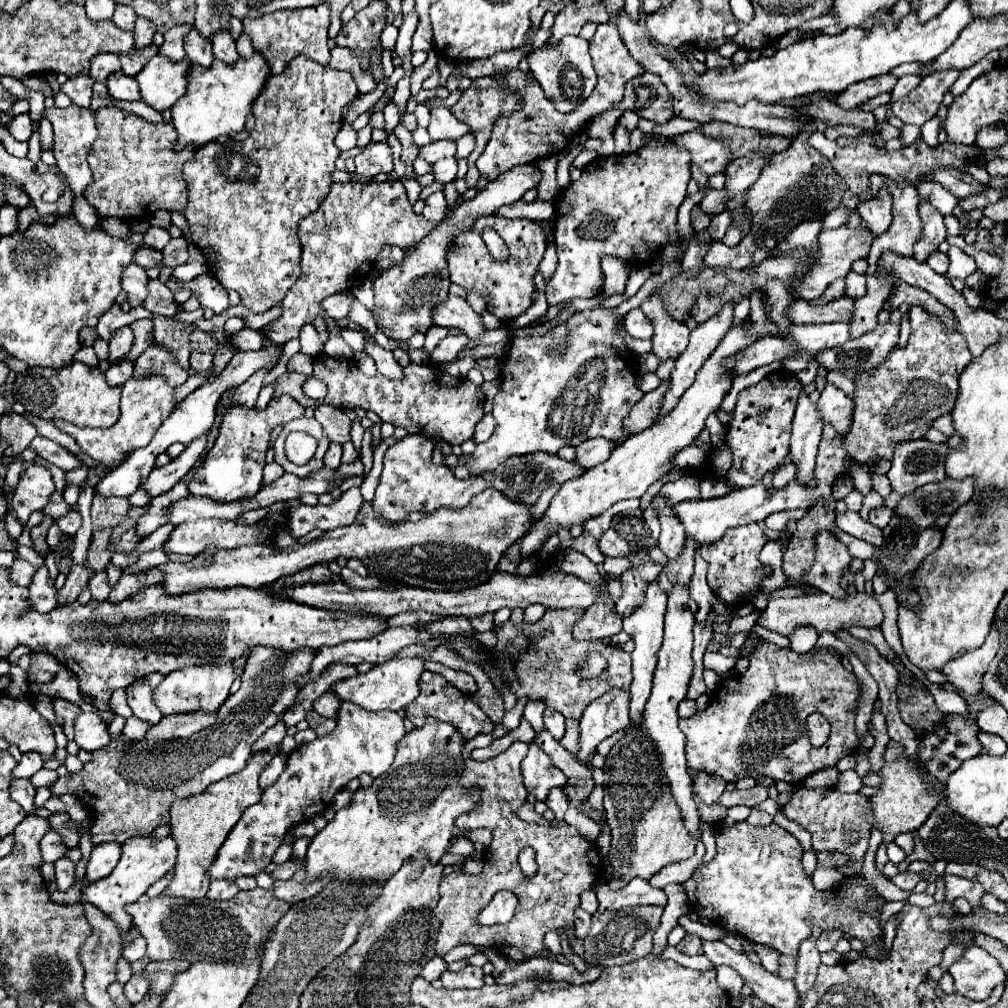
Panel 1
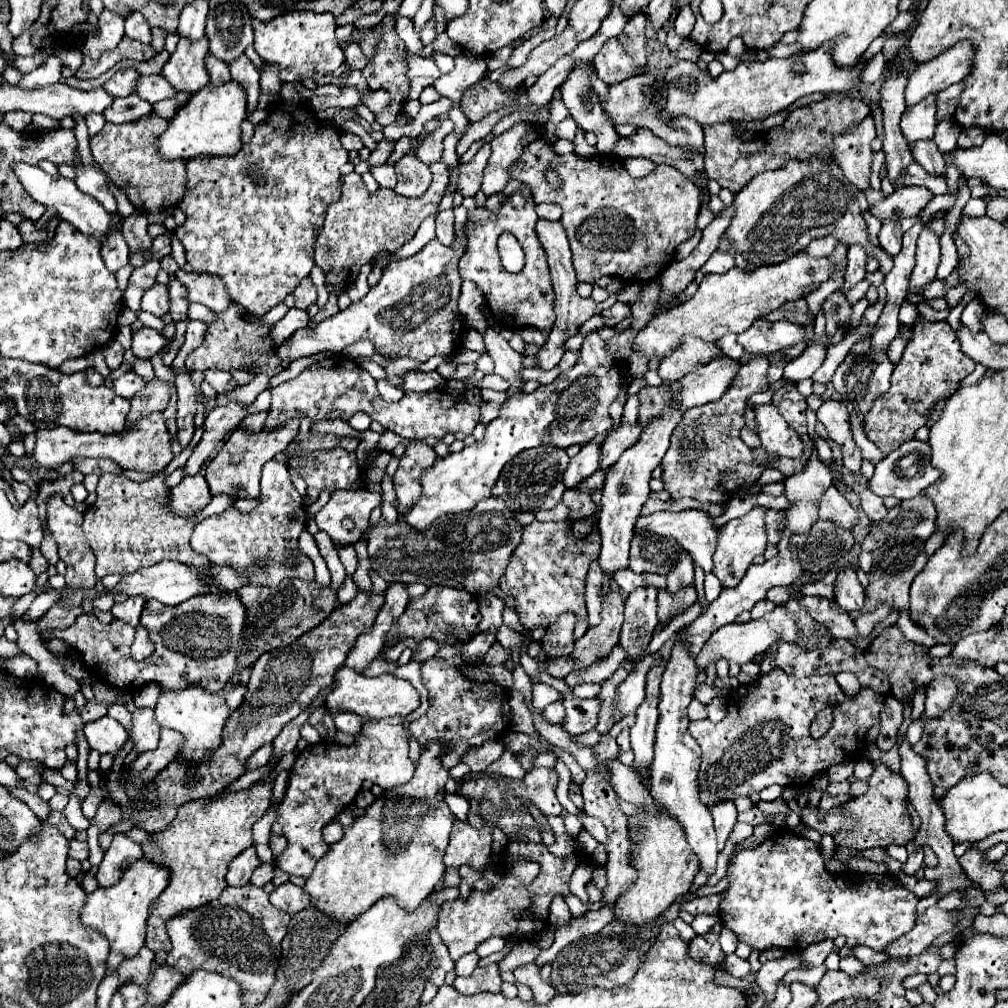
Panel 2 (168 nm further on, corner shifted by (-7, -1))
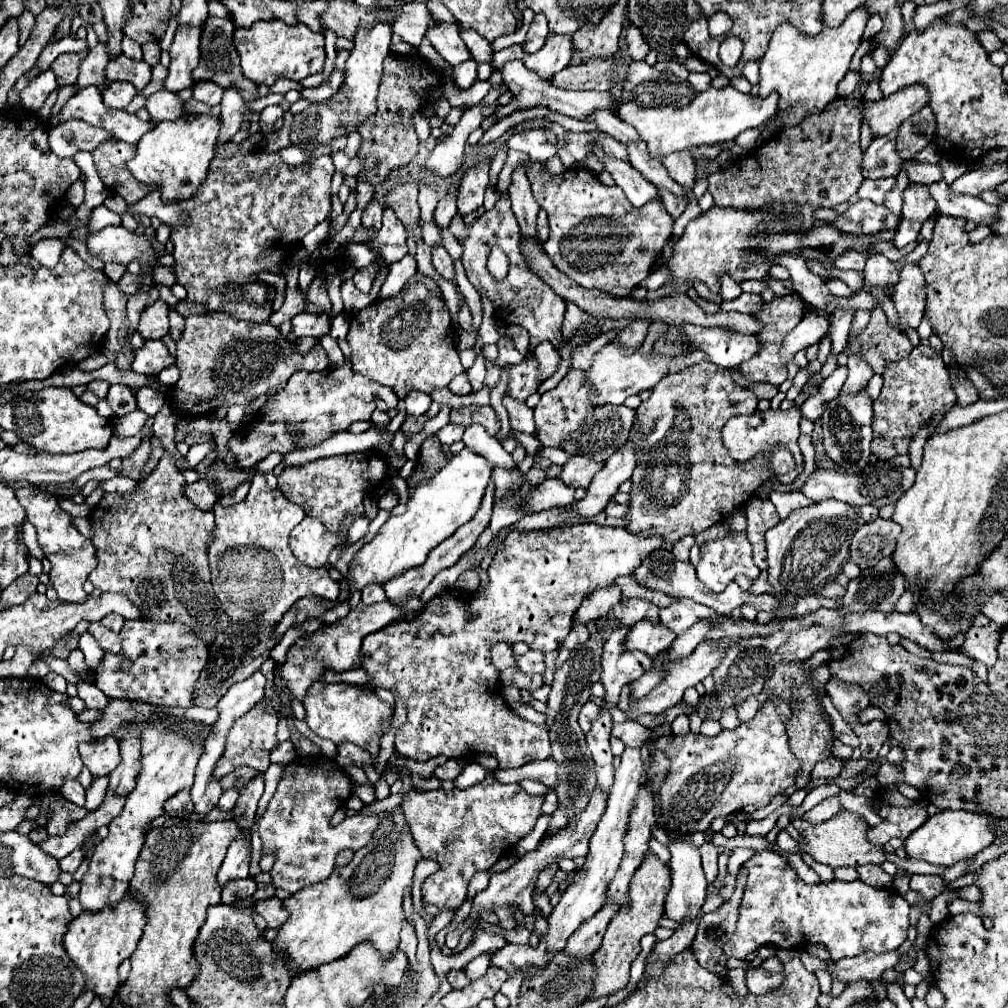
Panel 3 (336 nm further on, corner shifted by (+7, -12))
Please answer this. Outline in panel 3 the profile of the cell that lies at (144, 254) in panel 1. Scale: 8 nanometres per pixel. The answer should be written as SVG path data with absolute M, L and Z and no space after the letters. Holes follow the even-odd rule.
M157 267L157 269L155 269L155 273L153 273L153 283L171 287L171 285L175 283L175 275L173 275L171 267Z

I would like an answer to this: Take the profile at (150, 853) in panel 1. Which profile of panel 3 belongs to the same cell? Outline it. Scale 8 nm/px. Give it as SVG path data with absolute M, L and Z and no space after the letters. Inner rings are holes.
M125 895L125 899L117 903L117 907L107 907L105 911L97 911L97 915L93 915L91 911L83 911L67 927L63 947L83 971L85 989L91 989L95 995L99 995L105 1005L109 1005L117 993L119 987L117 969L125 959L133 955L137 941L143 935L143 925L145 925L145 903L141 903L141 899L137 897Z

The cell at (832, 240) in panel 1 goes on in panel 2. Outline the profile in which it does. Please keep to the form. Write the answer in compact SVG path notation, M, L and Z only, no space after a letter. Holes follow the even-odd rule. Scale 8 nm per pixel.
M799 252L799 256L791 256L791 260L785 260L775 268L755 268L753 272L731 268L725 274L707 274L691 300L671 310L657 312L647 322L647 326L639 330L633 340L633 352L641 352L647 360L663 360L681 344L681 338L687 334L699 336L703 342L717 342L729 332L745 332L753 320L763 316L763 312L771 312L783 306L787 300L805 296L809 286L819 286L831 274L833 262L829 258L823 256L815 260L805 252Z

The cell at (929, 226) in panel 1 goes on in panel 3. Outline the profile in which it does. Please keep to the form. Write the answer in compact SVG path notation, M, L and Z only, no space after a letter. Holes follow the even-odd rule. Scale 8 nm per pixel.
M907 263L901 269L901 279L895 285L893 303L899 311L901 325L917 329L925 311L925 279L917 263Z

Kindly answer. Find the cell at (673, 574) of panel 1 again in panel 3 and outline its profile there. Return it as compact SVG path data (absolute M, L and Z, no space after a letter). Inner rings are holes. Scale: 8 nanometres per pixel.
M643 619L631 627L631 633L625 639L625 647L639 649L651 657L657 657L671 645L675 637L677 635L673 635L673 631L669 631L669 627L665 627L661 621L653 623L651 619Z

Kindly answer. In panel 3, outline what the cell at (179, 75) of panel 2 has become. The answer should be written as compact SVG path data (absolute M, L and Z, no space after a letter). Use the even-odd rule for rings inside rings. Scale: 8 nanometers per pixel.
M179 27L169 49L171 65L165 79L165 89L179 93L193 87L193 69L199 63L199 39L201 27Z

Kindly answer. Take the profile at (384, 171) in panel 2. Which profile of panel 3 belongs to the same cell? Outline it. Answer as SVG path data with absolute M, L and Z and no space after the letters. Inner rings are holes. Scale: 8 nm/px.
M369 201L369 205L363 209L363 225L379 229L381 227L381 213L383 213L381 203L379 201Z

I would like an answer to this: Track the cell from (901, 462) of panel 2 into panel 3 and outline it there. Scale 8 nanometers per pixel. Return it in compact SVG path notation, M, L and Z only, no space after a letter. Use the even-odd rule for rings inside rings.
M877 461L873 465L867 465L861 475L847 475L837 469L817 469L807 483L803 485L803 493L813 499L837 499L843 503L849 503L853 507L861 505L873 505L873 507L883 507L883 505L895 505L897 499L913 485L915 481L915 469L913 467L893 467L889 461Z

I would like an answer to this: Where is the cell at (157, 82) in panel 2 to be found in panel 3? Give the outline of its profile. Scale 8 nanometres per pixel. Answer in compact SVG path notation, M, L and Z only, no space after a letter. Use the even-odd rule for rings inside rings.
M161 89L147 97L145 109L149 111L151 119L155 119L155 121L165 121L165 119L175 121L177 117L183 115L183 101L175 93Z

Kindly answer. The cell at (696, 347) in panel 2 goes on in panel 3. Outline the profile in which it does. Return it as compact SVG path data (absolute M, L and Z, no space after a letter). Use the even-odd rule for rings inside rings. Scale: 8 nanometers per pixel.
M709 361L697 363L673 375L665 375L657 387L651 389L651 397L637 407L637 419L643 435L639 437L637 469L633 471L631 483L631 511L625 515L627 529L641 535L663 535L667 539L665 549L671 549L683 535L697 535L703 529L725 519L731 511L743 507L757 491L757 487L775 475L785 475L795 467L793 455L787 447L773 447L773 455L759 455L751 463L737 463L721 441L721 427L727 417L737 413L753 413L757 409L757 395L733 381L731 371L717 367Z

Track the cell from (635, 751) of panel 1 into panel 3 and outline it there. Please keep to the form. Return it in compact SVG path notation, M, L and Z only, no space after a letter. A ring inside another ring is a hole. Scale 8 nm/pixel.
M647 851L645 859L639 867L639 871L633 875L629 885L629 905L623 905L607 925L607 931L603 935L601 947L593 953L595 967L599 969L597 977L593 979L593 999L599 999L609 993L617 993L623 989L629 981L629 967L633 959L639 955L641 947L639 941L643 935L653 933L657 929L659 919L665 915L665 897L671 887L671 869L653 853Z

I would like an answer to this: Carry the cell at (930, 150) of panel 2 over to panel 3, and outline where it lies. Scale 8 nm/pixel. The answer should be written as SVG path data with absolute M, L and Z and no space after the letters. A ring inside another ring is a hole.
M929 183L929 185L923 185L923 187L927 187L927 191L937 201L939 213L971 219L975 223L985 223L985 225L991 225L995 221L997 207L981 201L979 197L953 195L953 191L949 191L947 183Z

